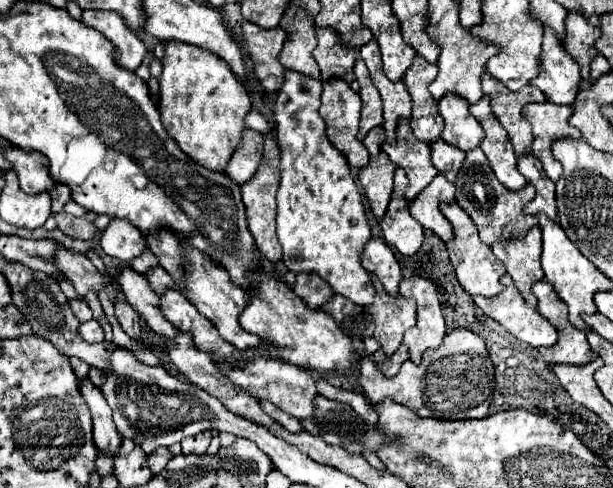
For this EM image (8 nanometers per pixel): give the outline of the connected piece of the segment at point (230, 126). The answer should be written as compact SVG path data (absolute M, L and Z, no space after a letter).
M169 40L163 56L161 84L161 122L177 146L199 164L223 172L245 128L245 114L251 110L251 98L243 82L233 74L223 58L205 48Z

